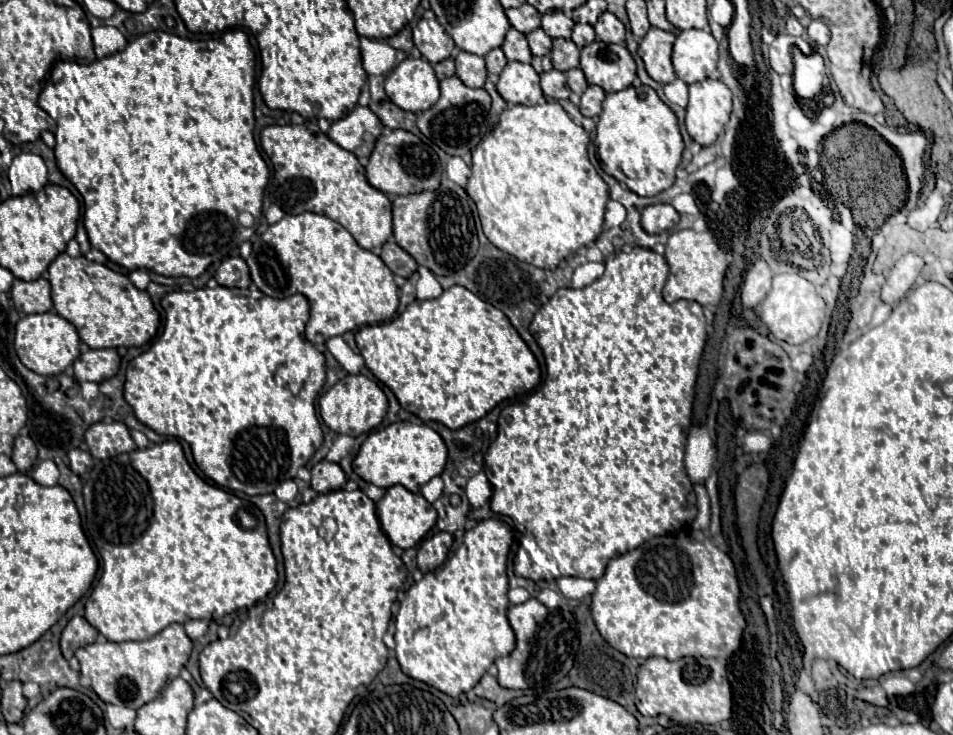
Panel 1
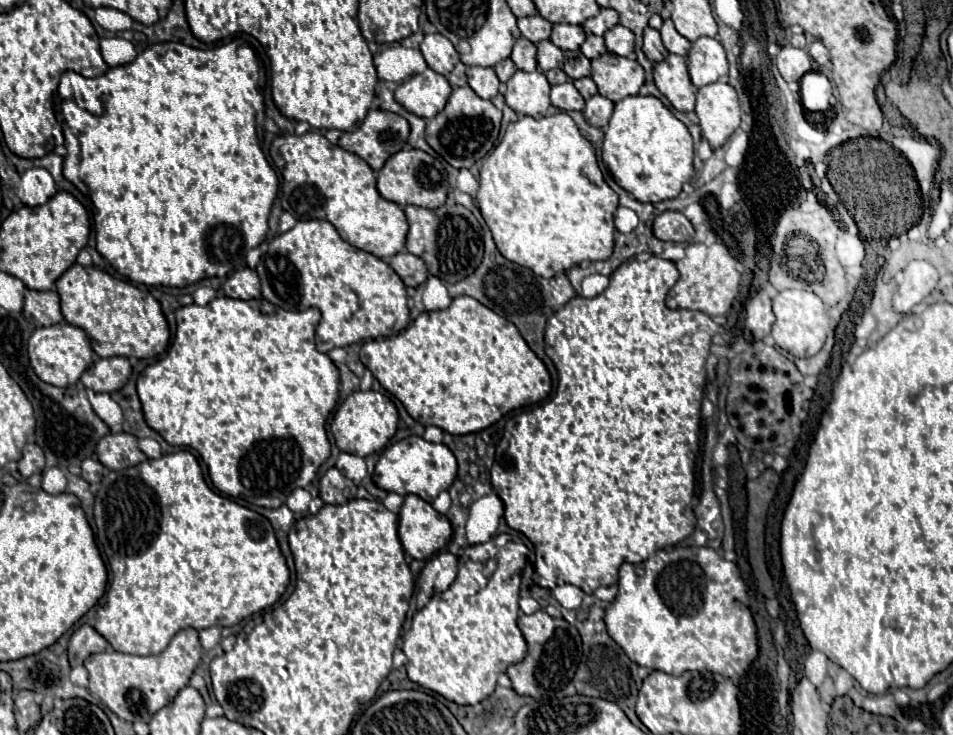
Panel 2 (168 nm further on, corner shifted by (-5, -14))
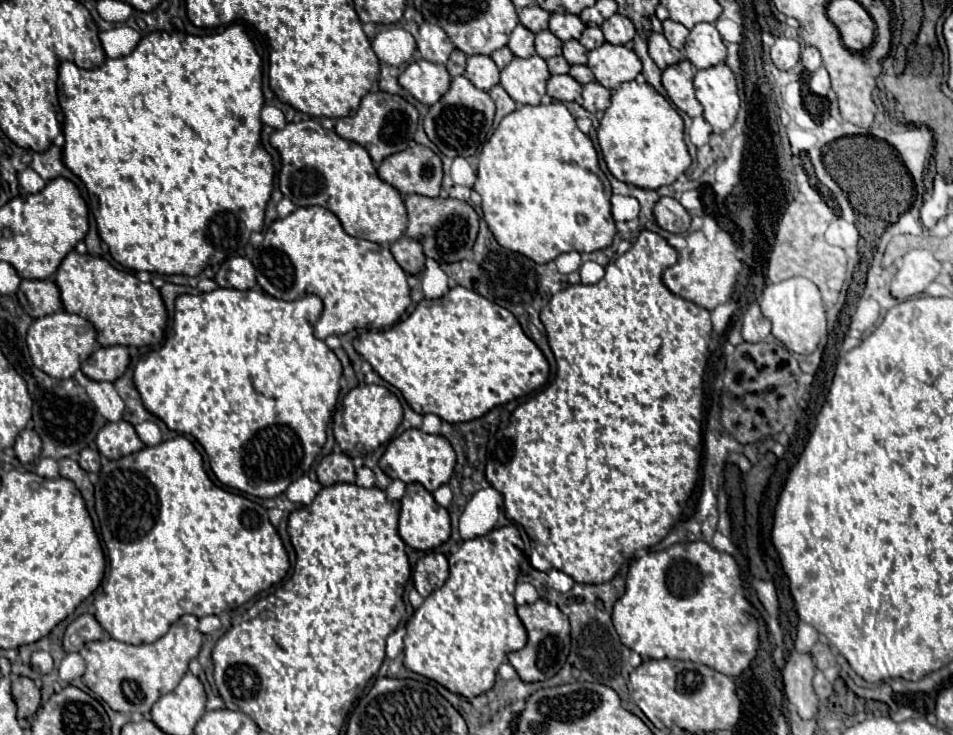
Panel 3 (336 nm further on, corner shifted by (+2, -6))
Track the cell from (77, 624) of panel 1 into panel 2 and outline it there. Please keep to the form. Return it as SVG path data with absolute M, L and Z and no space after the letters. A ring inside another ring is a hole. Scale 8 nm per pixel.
M88 624L80 626L70 642L68 642L68 660L70 660L70 666L80 666L90 654L98 654L98 652L104 652L108 648L108 642Z

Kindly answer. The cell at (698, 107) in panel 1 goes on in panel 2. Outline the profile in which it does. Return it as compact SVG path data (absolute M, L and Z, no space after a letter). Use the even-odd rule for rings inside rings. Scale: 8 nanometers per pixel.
M726 82L702 86L696 94L694 112L700 120L702 138L712 150L718 150L732 136L742 114L736 90Z

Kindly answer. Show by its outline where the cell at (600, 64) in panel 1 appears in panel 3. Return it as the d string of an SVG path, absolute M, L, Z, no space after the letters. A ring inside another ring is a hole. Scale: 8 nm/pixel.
M609 42L589 52L587 66L593 70L597 82L609 90L619 88L623 82L635 80L641 72L641 60L633 50Z

